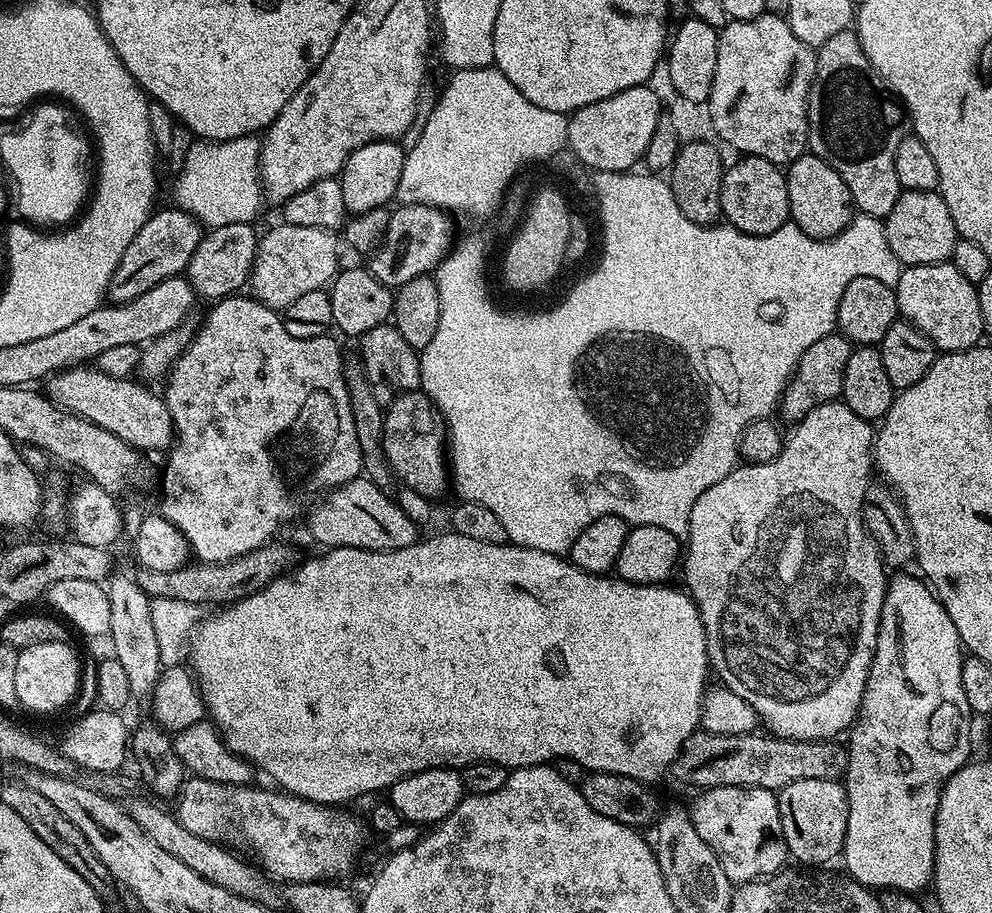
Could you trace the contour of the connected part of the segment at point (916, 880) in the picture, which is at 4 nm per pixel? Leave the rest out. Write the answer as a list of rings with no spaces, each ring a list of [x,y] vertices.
[[[896,574],[888,581],[888,589],[886,590],[886,598],[882,604],[882,614],[880,615],[880,633],[876,639],[876,653],[872,659],[872,668],[868,671],[866,678],[866,690],[862,694],[862,702],[860,703],[860,714],[858,722],[853,724],[850,729],[850,735],[846,740],[846,747],[848,749],[848,770],[842,777],[842,783],[846,794],[848,795],[848,825],[846,826],[846,838],[844,839],[844,851],[842,853],[842,861],[844,860],[843,871],[851,876],[853,880],[859,882],[863,888],[871,888],[873,890],[891,890],[894,892],[907,892],[909,894],[920,894],[931,885],[932,871],[934,870],[934,862],[936,861],[936,835],[934,834],[934,826],[936,825],[936,815],[938,814],[938,802],[940,795],[944,789],[945,782],[956,773],[959,768],[963,768],[965,764],[969,763],[972,752],[972,719],[974,713],[970,702],[966,702],[966,690],[962,690],[962,670],[964,669],[965,657],[960,656],[962,653],[962,645],[960,642],[960,635],[958,630],[954,627],[954,622],[950,622],[950,614],[946,614],[946,610],[942,606],[942,602],[937,598],[935,591],[919,575],[916,576],[900,576],[904,574]]]

